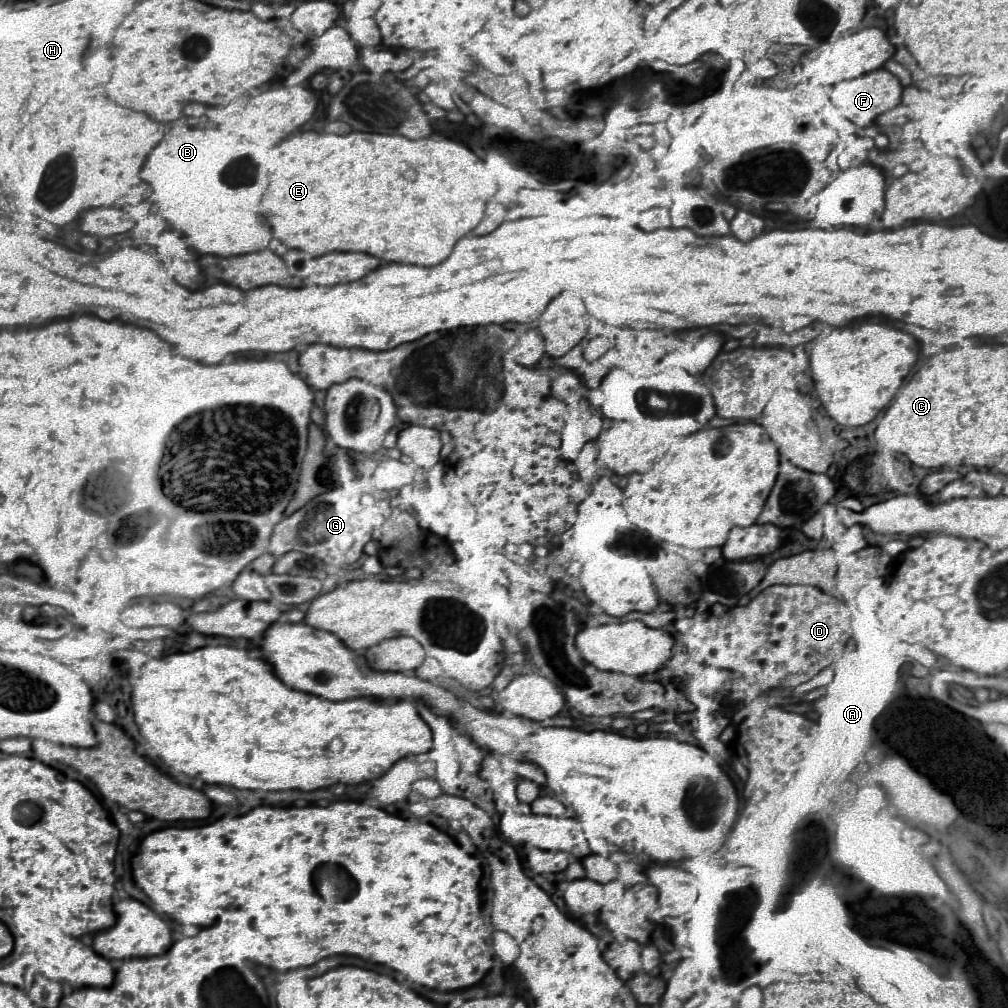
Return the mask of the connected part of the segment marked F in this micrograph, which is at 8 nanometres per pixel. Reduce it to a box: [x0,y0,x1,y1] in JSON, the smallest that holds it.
[833,68,903,128]

